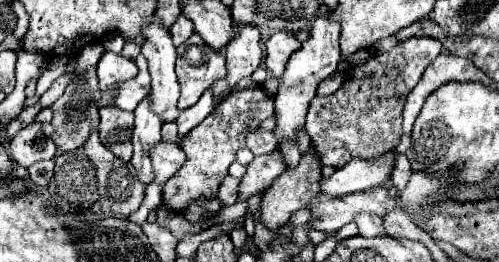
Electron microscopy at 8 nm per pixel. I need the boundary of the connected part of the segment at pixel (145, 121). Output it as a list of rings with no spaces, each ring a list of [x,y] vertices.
[[[146,97],[134,111],[136,115],[136,125],[132,133],[132,145],[134,145],[134,155],[132,155],[132,165],[136,169],[136,177],[148,185],[154,179],[152,171],[152,159],[150,159],[150,147],[160,143],[160,119],[152,115],[150,111],[150,97]]]

